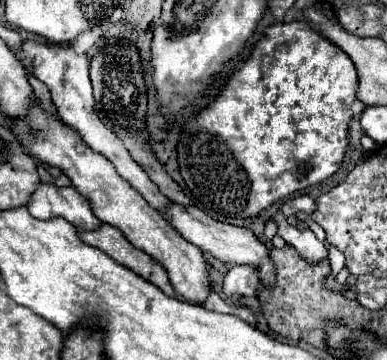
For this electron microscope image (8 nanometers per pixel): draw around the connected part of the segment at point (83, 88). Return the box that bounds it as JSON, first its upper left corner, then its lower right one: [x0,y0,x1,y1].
[22,42,172,212]

